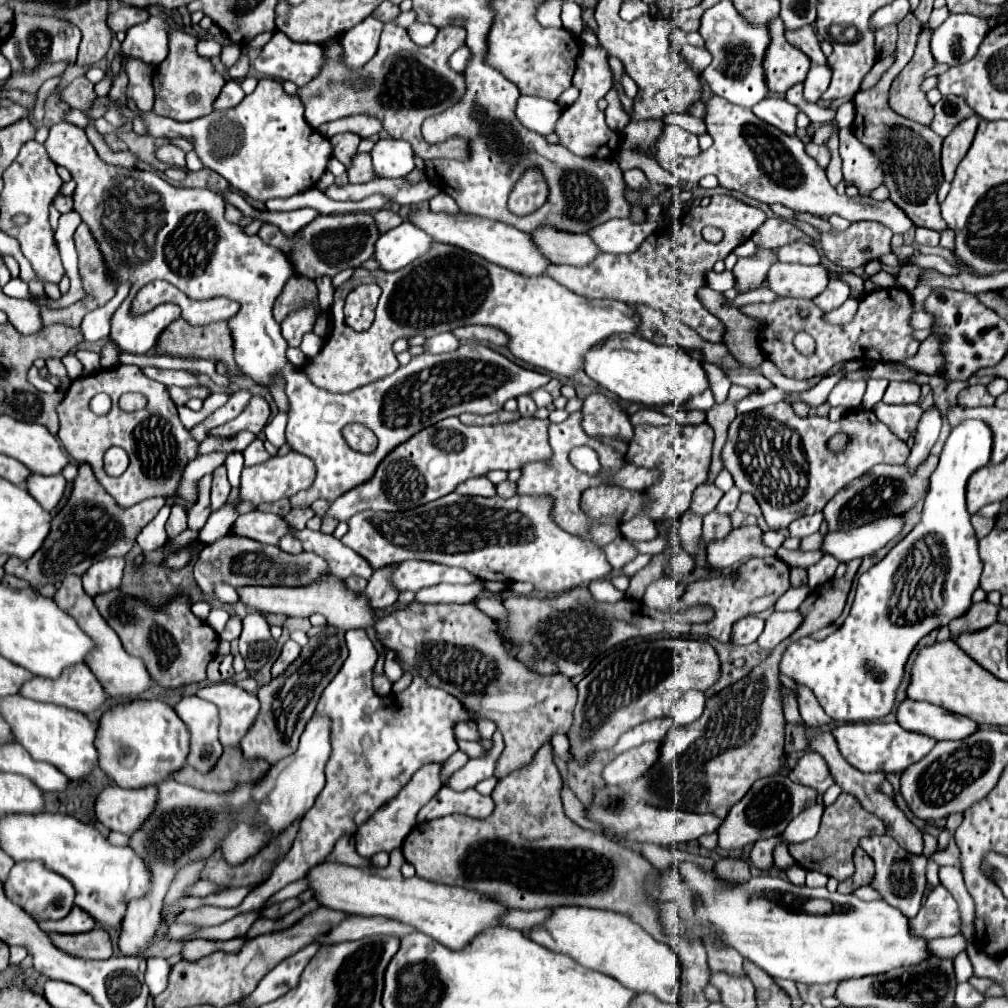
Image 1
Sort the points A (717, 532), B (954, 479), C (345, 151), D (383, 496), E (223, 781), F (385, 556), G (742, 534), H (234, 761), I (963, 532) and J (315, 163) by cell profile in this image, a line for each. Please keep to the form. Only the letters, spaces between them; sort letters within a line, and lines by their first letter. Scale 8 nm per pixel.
A
B I
C
D
E H
F
G
J

